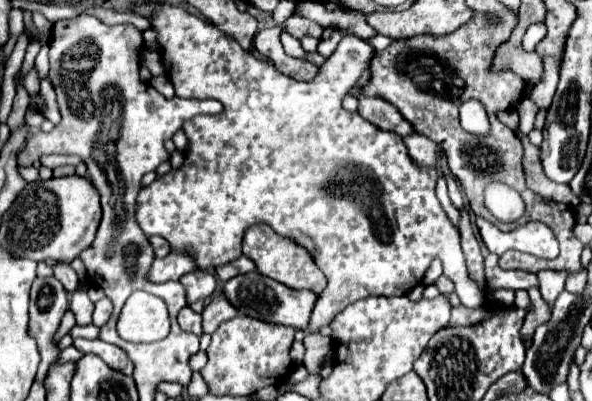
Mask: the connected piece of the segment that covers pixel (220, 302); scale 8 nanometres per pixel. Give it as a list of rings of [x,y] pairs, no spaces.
[[[224,294],[214,296],[214,298],[210,300],[210,304],[208,304],[208,306],[204,308],[204,312],[202,312],[202,318],[204,318],[202,330],[204,330],[204,334],[212,334],[212,332],[220,326],[220,322],[234,318],[236,314],[238,314],[236,308],[224,298]]]

